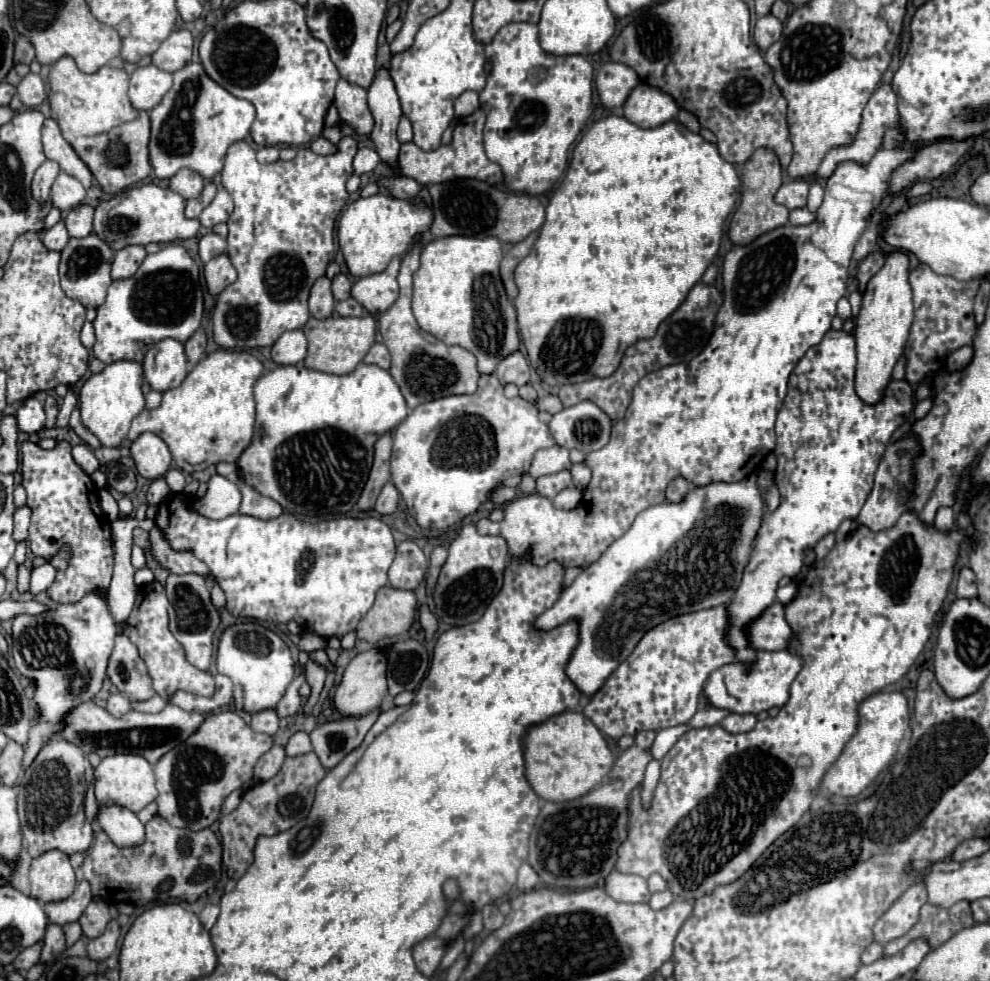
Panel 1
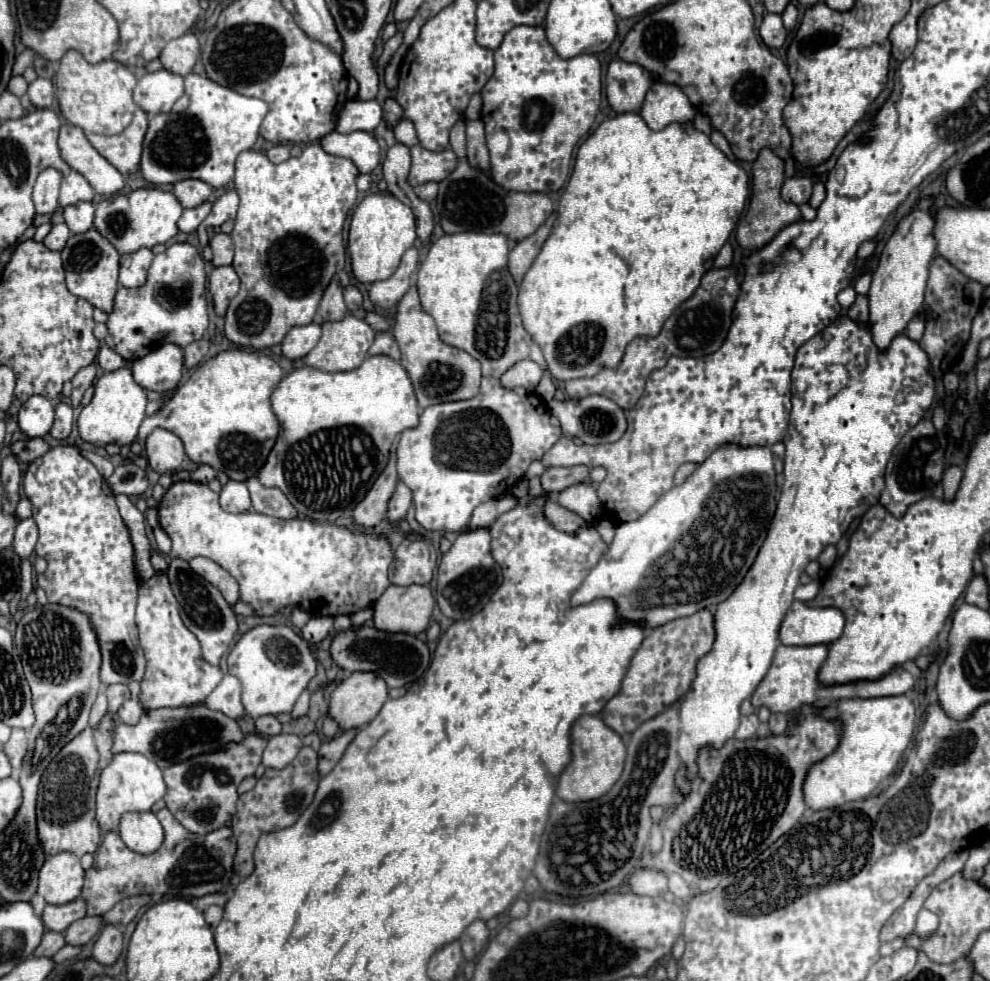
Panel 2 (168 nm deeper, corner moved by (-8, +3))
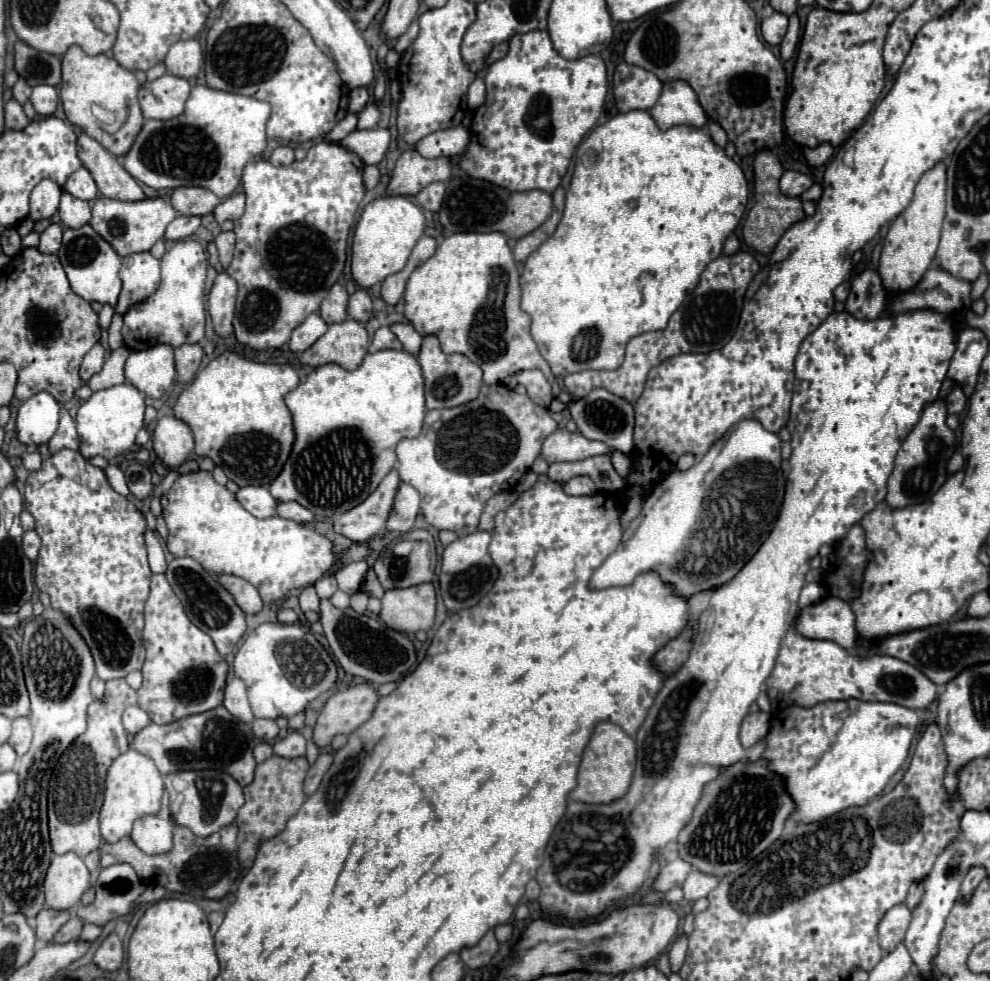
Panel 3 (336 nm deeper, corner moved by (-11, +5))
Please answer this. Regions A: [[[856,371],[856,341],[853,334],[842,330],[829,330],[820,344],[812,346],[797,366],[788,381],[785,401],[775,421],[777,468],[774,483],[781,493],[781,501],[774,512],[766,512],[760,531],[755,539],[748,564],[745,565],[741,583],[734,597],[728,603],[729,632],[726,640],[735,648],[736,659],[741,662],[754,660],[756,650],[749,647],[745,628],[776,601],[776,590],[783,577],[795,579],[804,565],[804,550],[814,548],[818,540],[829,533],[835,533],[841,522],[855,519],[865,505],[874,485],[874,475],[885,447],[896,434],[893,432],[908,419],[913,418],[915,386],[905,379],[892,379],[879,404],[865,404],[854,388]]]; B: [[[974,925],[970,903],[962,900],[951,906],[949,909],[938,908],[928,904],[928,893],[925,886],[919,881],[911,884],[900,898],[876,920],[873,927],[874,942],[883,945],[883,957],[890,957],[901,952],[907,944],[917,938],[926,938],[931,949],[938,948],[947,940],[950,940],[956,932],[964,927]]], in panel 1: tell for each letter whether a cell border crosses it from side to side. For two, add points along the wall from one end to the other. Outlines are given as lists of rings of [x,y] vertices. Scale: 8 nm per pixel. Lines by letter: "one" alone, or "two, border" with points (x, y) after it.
A: one
B: two, border (927, 903), (920, 909), (916, 923), (906, 933), (887, 941), (883, 945)

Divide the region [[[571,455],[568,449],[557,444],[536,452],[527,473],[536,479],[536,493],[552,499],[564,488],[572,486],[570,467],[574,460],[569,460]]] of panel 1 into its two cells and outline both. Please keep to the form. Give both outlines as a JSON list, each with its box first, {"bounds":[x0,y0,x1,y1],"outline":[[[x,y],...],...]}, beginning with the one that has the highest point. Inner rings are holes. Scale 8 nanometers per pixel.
[{"bounds":[528,446,573,479],"outline":[[[550,446],[549,448],[541,449],[536,452],[529,467],[528,475],[533,479],[549,474],[556,474],[560,470],[570,469],[573,459],[569,460],[571,452],[565,449],[564,446]]]},{"bounds":[536,469,572,499],"outline":[[[570,469],[536,478],[536,493],[548,499],[555,498],[561,490],[569,486],[572,486]]]}]

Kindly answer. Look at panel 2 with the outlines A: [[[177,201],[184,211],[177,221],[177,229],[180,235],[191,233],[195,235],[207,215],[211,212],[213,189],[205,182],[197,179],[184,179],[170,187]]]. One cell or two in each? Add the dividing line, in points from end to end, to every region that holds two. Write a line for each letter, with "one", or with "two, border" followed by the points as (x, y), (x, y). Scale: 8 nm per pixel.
A: two, border (211, 200), (207, 199), (197, 206), (184, 209)

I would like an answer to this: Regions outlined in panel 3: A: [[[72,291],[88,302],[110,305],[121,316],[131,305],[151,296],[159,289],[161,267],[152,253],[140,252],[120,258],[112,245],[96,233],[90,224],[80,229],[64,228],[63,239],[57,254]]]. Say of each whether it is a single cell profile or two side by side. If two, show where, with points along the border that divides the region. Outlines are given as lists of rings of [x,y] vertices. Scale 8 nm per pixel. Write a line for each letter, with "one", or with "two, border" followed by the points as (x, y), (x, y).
A: two, border (121, 258), (118, 272), (121, 289), (117, 296), (115, 308)

